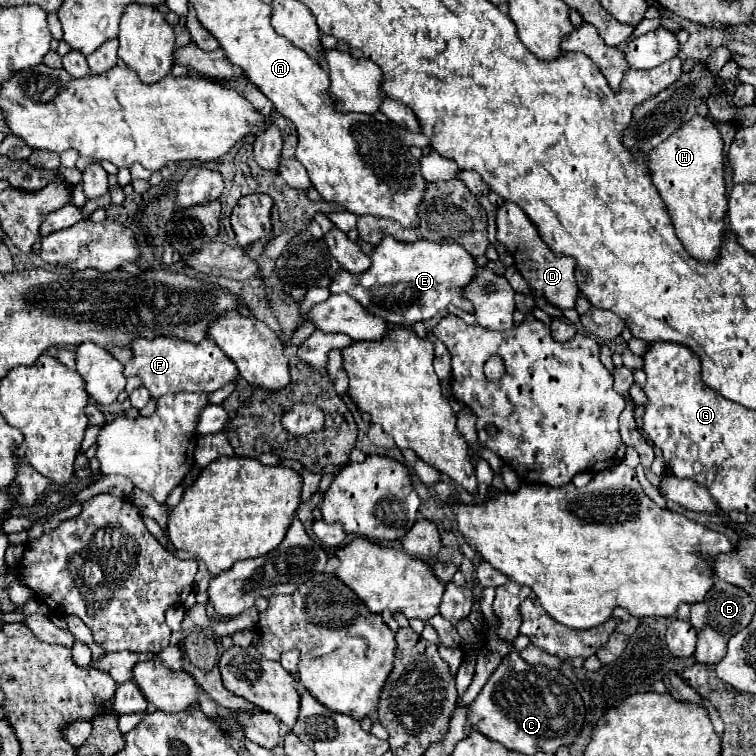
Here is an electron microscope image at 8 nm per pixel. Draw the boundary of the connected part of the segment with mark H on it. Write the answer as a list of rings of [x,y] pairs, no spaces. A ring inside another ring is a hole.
[[[700,114],[684,122],[664,144],[658,144],[648,156],[648,170],[658,188],[676,236],[696,260],[716,260],[726,220],[726,186],[724,186],[724,142],[716,124]]]

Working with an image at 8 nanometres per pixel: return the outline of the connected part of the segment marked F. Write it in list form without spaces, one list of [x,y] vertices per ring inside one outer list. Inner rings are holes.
[[[158,336],[158,338],[140,338],[130,344],[132,358],[124,366],[124,376],[138,376],[142,384],[150,390],[152,398],[160,398],[168,392],[206,392],[212,394],[224,384],[238,378],[236,364],[210,340],[194,344],[188,340],[180,340],[174,336]]]

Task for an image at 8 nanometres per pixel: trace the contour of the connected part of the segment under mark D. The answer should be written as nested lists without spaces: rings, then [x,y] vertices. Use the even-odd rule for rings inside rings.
[[[504,202],[498,206],[496,240],[512,254],[514,266],[518,268],[520,276],[530,284],[532,298],[546,298],[548,304],[562,310],[574,308],[574,302],[578,298],[578,286],[574,280],[574,260],[568,256],[556,256],[552,250],[548,250],[548,246],[542,242],[542,238],[530,224],[528,216],[514,202]]]

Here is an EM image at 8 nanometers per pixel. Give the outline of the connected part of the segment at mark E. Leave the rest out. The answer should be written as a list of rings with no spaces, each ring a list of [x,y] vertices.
[[[384,236],[384,240],[372,250],[370,260],[370,268],[362,274],[338,270],[328,290],[332,294],[352,296],[364,308],[368,308],[368,312],[386,320],[388,324],[412,326],[418,320],[432,318],[450,304],[468,312],[472,308],[472,304],[462,300],[460,288],[472,280],[476,264],[474,258],[460,248],[460,244],[436,244],[426,240],[404,244],[392,236]]]

